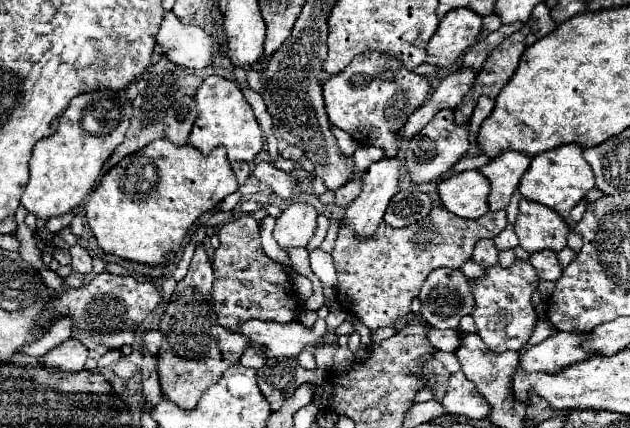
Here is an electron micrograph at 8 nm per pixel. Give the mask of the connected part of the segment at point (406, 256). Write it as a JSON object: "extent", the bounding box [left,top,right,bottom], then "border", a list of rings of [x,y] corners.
{"extent":[332,207,508,329],"border":[[[444,207],[432,209],[424,221],[404,229],[394,229],[380,223],[374,237],[356,241],[354,235],[342,227],[332,251],[334,267],[338,271],[336,297],[338,303],[368,329],[388,327],[398,317],[410,313],[410,303],[418,295],[424,279],[438,267],[460,269],[472,257],[472,249],[480,239],[494,239],[508,225],[506,211],[488,211],[480,219],[466,221]]]}

